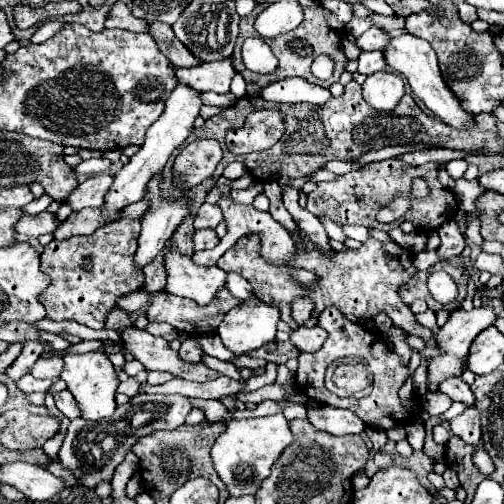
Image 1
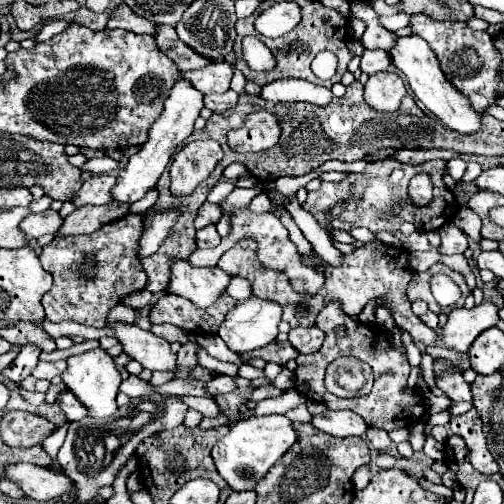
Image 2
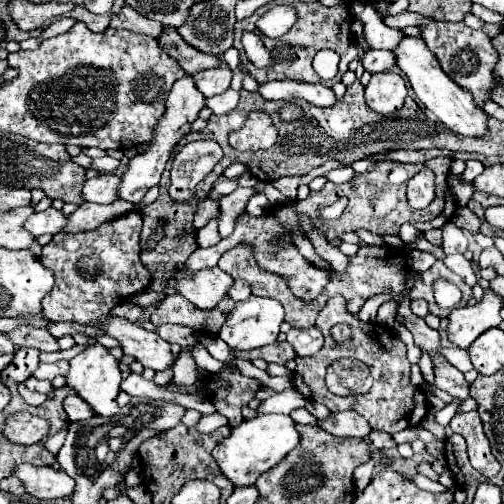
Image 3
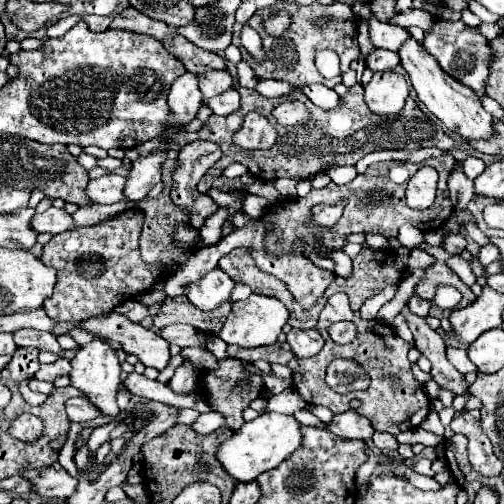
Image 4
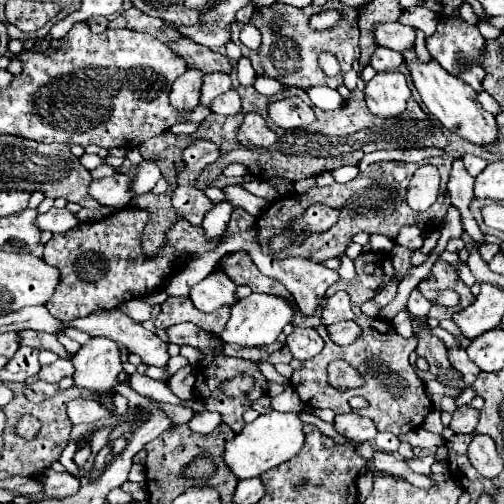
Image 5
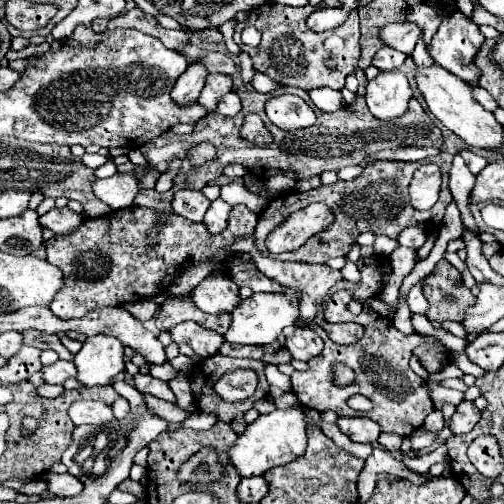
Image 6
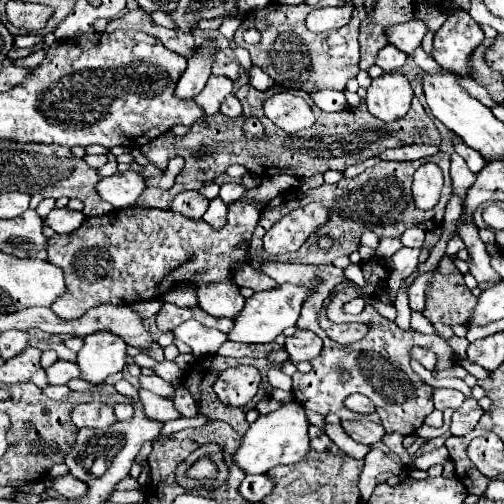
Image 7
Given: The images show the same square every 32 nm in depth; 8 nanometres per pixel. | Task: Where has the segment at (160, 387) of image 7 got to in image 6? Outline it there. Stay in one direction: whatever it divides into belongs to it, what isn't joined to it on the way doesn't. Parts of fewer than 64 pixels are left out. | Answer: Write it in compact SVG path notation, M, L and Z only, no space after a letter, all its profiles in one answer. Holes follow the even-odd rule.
M136 374L136 388L140 390L140 392L150 392L150 394L154 394L154 396L158 396L158 398L162 398L162 400L170 400L170 402L174 402L176 398L174 398L174 394L172 394L172 390L170 390L170 386L168 386L168 382L164 382L164 380L160 380L160 378L154 378L154 376L144 376L144 374Z

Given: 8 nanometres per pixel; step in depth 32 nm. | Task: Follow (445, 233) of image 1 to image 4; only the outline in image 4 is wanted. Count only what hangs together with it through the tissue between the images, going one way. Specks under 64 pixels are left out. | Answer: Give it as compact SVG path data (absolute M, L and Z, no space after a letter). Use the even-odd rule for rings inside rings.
M450 234L444 242L444 250L450 254L460 254L466 248L466 240L462 234Z

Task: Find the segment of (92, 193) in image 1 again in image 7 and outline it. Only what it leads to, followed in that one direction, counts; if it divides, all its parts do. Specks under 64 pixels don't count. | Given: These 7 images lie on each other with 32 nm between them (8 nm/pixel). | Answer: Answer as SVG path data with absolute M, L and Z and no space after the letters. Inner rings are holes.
M126 170L126 172L116 172L110 178L102 178L96 190L106 202L110 202L116 210L120 210L120 208L134 206L146 186L148 184L142 174L134 170Z

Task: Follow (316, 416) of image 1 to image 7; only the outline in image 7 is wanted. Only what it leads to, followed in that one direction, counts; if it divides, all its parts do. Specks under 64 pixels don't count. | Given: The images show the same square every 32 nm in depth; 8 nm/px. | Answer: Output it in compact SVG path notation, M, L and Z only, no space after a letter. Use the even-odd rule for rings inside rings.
M350 420L350 422L342 422L342 426L344 426L344 430L356 440L356 442L360 442L360 444L366 444L366 446L376 446L376 444L380 444L382 442L382 438L384 438L384 428L380 426L380 424L374 424L374 422L354 422L354 420Z

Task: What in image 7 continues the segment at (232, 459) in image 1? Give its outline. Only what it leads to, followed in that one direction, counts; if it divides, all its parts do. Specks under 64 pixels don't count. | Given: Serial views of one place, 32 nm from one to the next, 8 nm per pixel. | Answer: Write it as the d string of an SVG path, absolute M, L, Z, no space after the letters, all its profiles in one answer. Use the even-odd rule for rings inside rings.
M294 402L290 406L282 406L276 412L260 416L254 424L250 424L248 432L242 436L240 448L234 454L234 460L246 474L262 474L280 464L296 464L310 450L308 428L310 422L300 404Z

